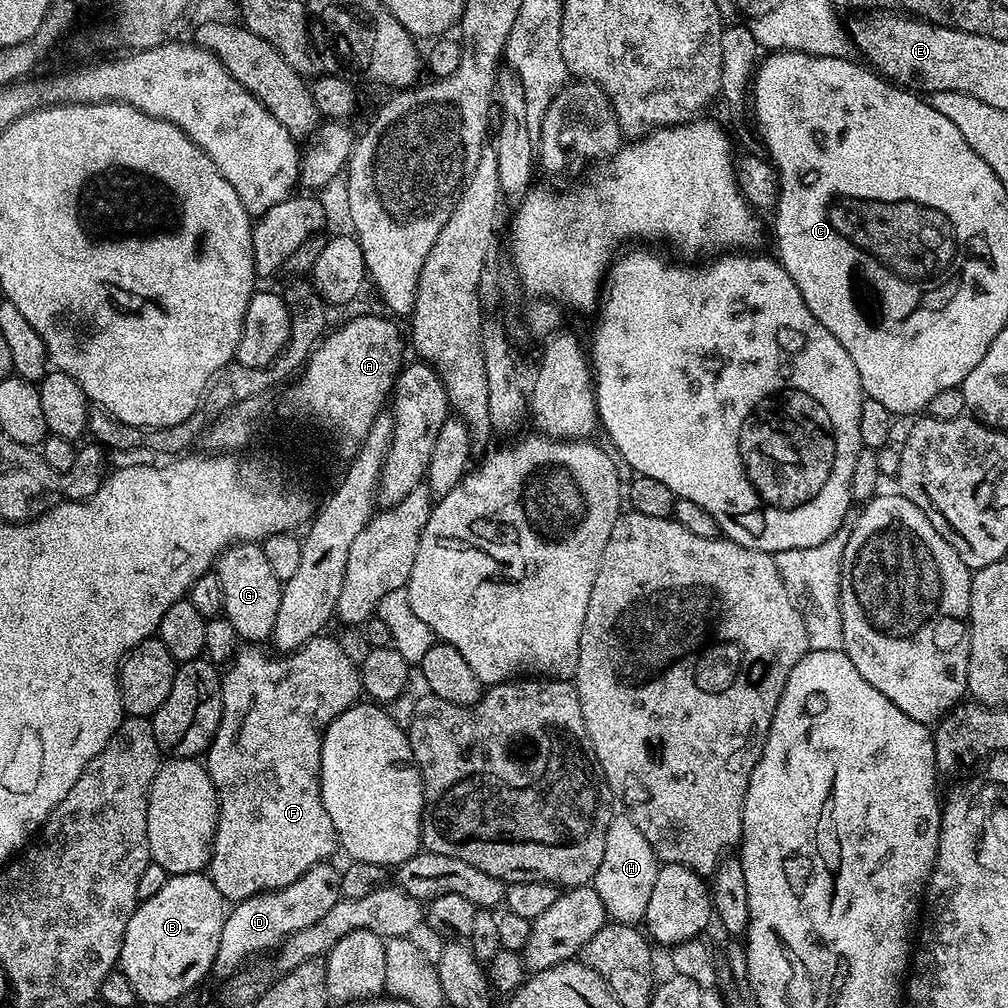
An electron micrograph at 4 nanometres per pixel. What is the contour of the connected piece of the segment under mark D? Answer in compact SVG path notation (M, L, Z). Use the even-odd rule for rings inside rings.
M332 862L310 866L290 886L282 886L274 892L259 892L250 898L239 901L236 908L227 913L222 926L222 938L218 942L218 954L212 963L212 972L221 978L235 973L247 956L255 952L264 952L293 936L306 926L314 926L322 914L327 914L330 906L342 899L341 869L336 869Z

